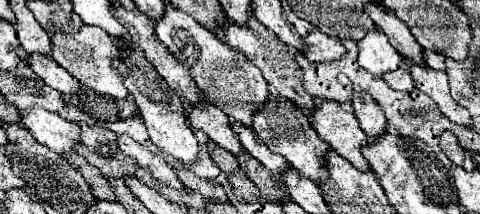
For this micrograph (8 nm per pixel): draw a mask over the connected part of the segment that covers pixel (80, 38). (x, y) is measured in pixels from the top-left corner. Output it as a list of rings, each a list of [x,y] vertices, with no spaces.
[[[85,24],[75,34],[63,34],[63,32],[53,34],[51,42],[53,42],[53,60],[59,66],[63,66],[73,78],[77,78],[81,82],[81,86],[91,88],[97,94],[111,96],[115,100],[129,98],[129,92],[123,86],[123,76],[119,76],[119,70],[115,70],[115,66],[113,66],[113,62],[115,62],[115,58],[119,58],[121,50],[103,28]]]

